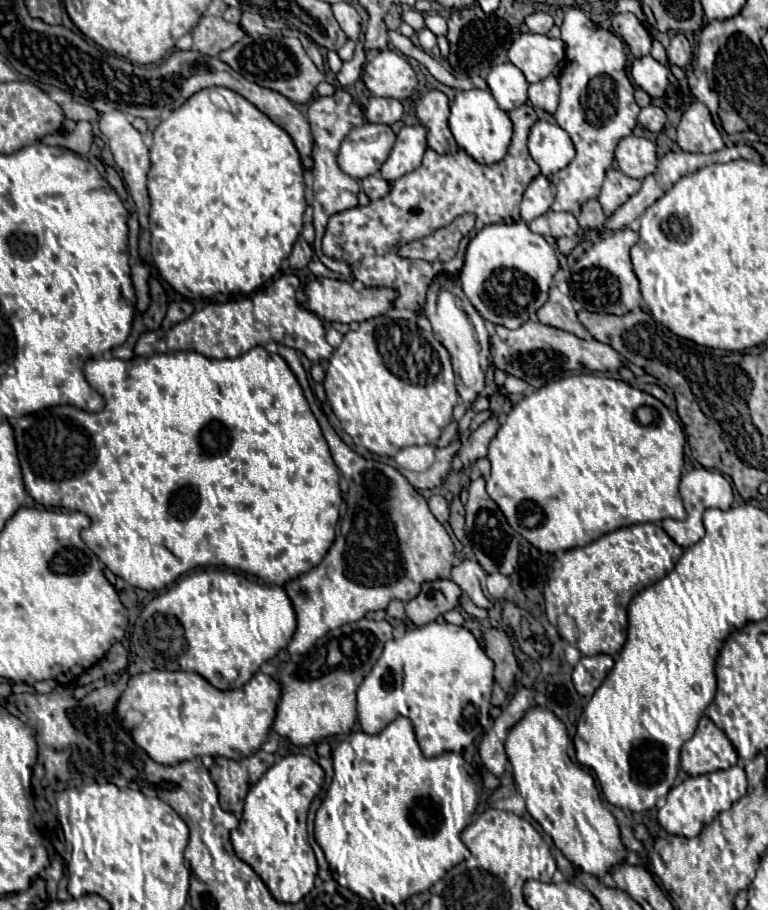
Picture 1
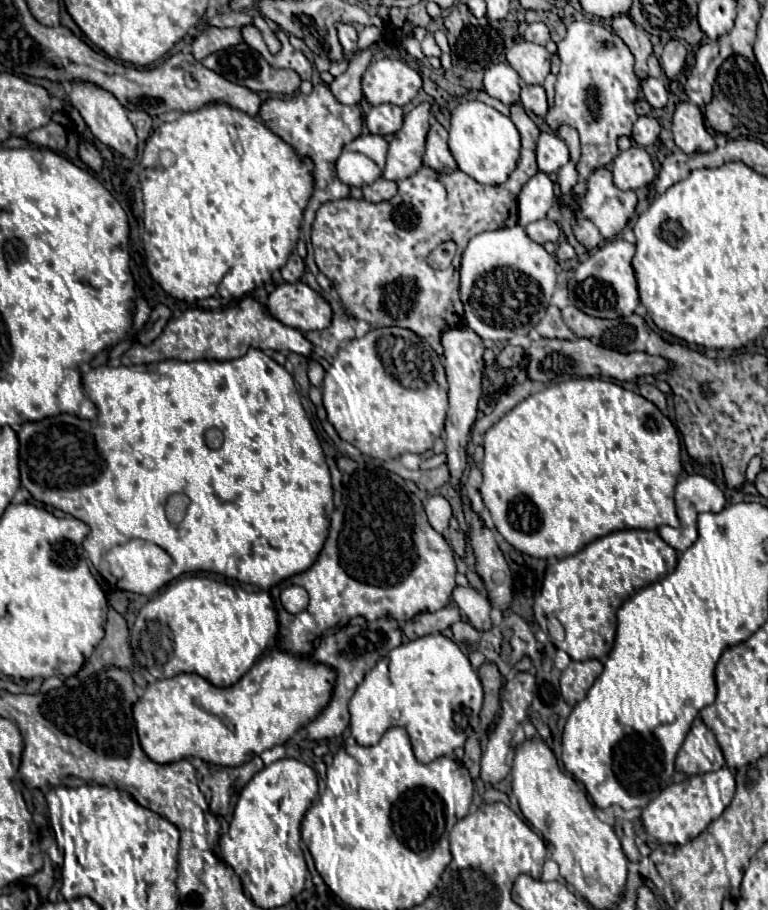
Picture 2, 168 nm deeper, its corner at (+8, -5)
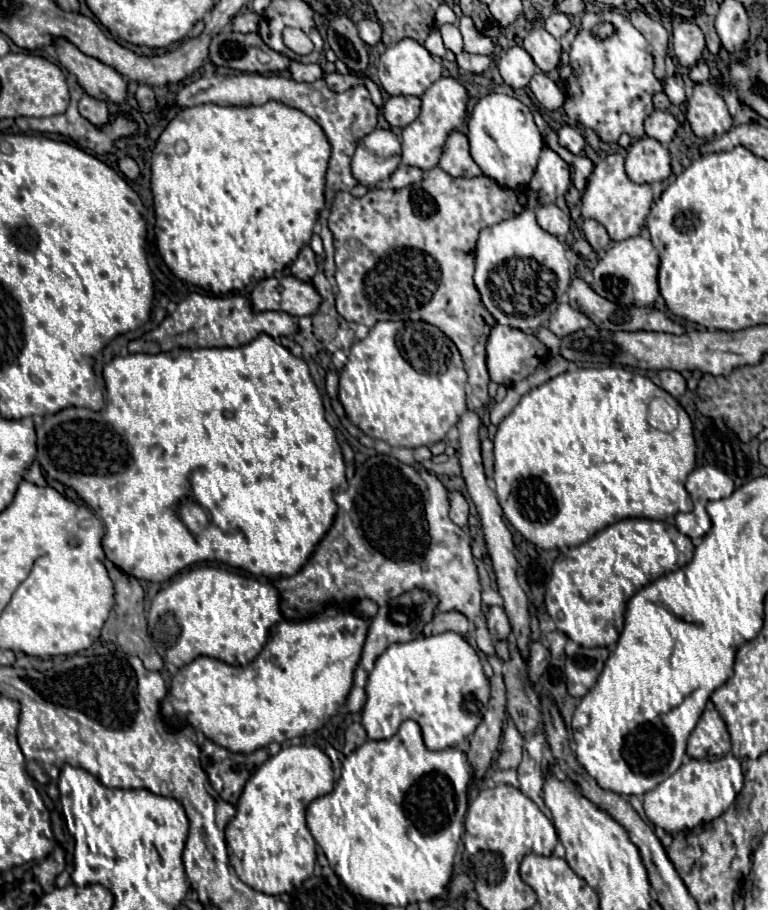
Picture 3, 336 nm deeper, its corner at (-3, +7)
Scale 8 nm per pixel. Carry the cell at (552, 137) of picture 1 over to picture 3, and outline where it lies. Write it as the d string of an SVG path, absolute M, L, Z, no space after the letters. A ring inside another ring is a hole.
M562 126L558 130L558 138L560 138L560 144L564 148L568 148L572 154L582 154L584 152L586 140L584 140L584 136L578 130L574 130L570 126Z

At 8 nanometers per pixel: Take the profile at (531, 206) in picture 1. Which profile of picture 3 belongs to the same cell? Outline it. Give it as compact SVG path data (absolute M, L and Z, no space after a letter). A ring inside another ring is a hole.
M548 146L542 148L542 156L532 178L532 188L540 194L542 204L556 202L558 196L568 192L572 184L570 170L570 164L566 164L554 150Z

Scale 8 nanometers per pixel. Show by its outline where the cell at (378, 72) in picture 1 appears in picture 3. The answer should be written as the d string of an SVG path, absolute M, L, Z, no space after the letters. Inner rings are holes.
M404 38L388 46L378 62L380 84L390 96L400 96L400 94L422 96L440 76L442 76L442 66L430 56L430 52L422 44L418 44L412 38Z

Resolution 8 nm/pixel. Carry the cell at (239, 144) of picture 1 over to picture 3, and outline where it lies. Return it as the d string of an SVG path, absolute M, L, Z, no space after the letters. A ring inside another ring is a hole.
M266 102L264 106L246 106L246 108L244 106L216 106L216 104L200 104L200 106L192 106L192 108L182 108L170 120L166 130L160 134L158 144L152 152L150 189L156 217L156 246L160 250L161 257L164 258L166 266L180 280L190 282L200 288L206 288L206 290L212 290L216 294L228 292L226 278L228 278L228 282L238 278L248 286L258 280L270 278L278 272L284 272L296 260L298 252L310 242L318 212L324 208L328 160L330 160L330 142L328 142L324 130L310 116L306 116L304 112L290 108L282 102Z

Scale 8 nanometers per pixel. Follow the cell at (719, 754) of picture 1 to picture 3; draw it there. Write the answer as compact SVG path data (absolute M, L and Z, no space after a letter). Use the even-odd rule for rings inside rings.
M708 702L704 714L700 716L690 740L688 740L688 752L696 758L708 758L708 756L720 756L730 752L730 736L724 720L716 712L714 704Z

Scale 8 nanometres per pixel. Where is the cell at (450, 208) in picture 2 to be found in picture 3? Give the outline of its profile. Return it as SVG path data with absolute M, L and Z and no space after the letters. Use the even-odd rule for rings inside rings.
M442 168L426 172L424 180L402 190L372 188L366 196L354 198L340 192L332 204L328 226L334 234L336 248L336 310L356 324L372 328L380 320L424 320L440 328L460 350L468 372L468 402L478 410L488 404L488 370L484 346L490 330L496 326L494 316L486 310L474 286L474 248L478 232L502 220L514 218L526 206L522 190L510 190L488 176L452 178Z

